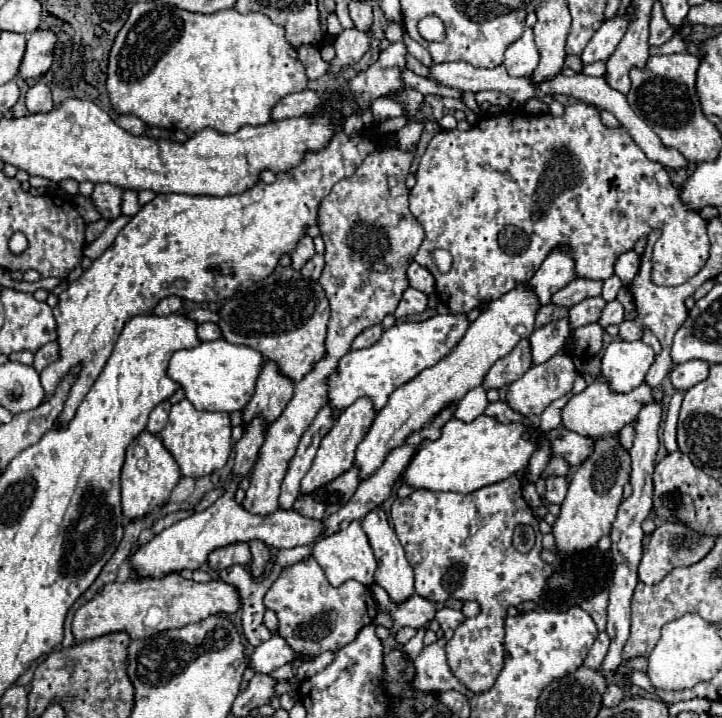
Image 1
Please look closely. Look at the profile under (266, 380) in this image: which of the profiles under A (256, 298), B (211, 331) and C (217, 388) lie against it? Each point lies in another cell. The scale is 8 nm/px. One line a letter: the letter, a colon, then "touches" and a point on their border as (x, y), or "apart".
A: touches (279, 369)
B: apart
C: touches (255, 387)

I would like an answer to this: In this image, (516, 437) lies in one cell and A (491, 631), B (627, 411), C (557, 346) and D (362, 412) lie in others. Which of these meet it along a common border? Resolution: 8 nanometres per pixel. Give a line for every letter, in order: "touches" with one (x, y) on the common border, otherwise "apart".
A: touches (472, 490)
B: touches (578, 432)
C: apart
D: apart

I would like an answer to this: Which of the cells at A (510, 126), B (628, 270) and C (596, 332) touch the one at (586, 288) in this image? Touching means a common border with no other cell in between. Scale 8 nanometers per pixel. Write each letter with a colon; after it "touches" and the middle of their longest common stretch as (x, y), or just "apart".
A: touches (590, 278)
B: apart
C: apart

